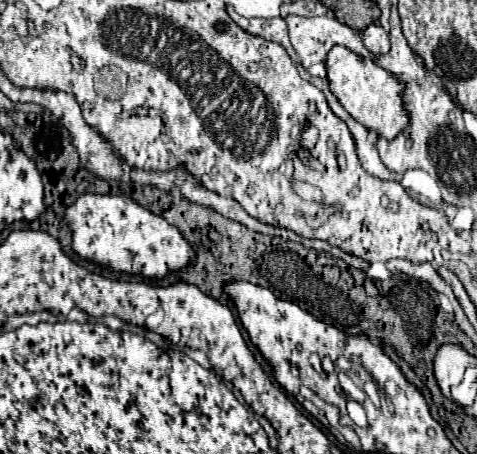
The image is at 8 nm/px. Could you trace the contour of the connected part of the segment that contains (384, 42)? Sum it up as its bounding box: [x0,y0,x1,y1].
[363,24,389,56]

